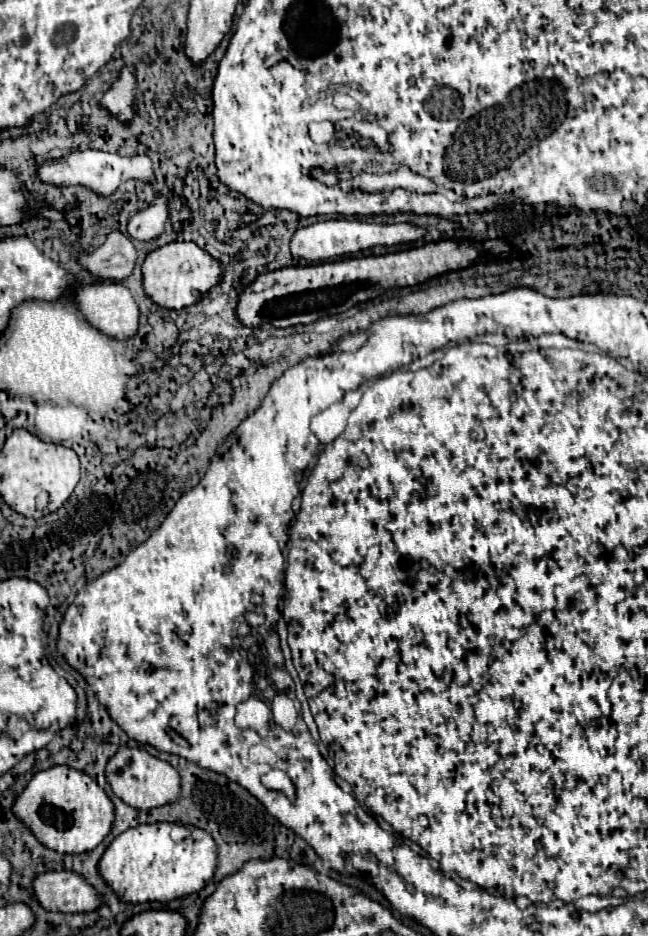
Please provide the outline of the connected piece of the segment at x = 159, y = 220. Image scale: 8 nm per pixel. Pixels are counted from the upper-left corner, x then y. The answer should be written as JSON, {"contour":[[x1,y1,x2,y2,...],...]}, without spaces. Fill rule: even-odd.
{"contour":[[154,200,152,206,148,206,146,210,136,212,130,218,130,222,126,226,126,232,136,240,144,240,144,242,154,240,162,234,166,218,168,218,166,200]]}

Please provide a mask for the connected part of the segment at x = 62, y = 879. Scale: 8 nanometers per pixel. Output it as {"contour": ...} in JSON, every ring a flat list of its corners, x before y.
{"contour":[[44,872,32,880,32,896,50,912,90,912,98,908,100,898,74,872]]}

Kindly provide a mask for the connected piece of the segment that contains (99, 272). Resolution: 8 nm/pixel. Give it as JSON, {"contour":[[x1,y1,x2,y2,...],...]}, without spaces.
{"contour":[[112,232,94,252,80,252,78,262,100,280,120,282,132,274,136,264,136,250,126,234]]}

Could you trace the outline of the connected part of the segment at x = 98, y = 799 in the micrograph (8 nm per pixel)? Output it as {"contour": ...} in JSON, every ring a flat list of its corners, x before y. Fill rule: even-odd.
{"contour":[[52,766,34,774,24,792,14,800,12,812,36,840,60,854,94,850,110,832,114,820,114,804,104,790,90,776,68,766]]}

